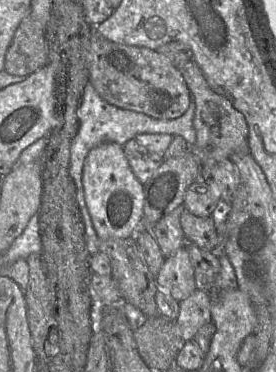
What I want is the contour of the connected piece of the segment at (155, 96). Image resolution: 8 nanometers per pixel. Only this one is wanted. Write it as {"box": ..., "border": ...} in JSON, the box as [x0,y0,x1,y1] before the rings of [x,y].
{"box":[89,28,191,119],"border":[[[94,28],[90,37],[89,82],[108,103],[157,119],[178,118],[191,103],[182,74],[164,55],[146,47],[112,42]]]}

